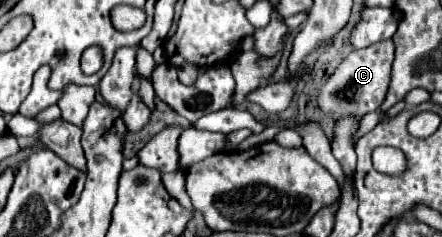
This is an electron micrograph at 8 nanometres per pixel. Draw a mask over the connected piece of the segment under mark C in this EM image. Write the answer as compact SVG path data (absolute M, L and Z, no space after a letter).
M384 40L378 44L372 44L370 48L362 48L352 52L328 78L324 88L320 90L318 104L324 112L334 114L334 120L346 114L364 116L368 112L374 112L384 102L388 84L390 84L390 68L394 60L394 40Z

